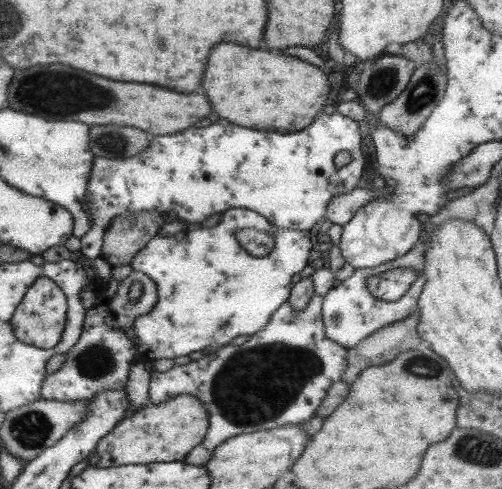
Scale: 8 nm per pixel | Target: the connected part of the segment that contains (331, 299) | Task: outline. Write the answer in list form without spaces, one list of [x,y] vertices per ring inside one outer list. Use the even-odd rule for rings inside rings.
[[[416,244],[414,248],[398,260],[386,262],[373,268],[358,268],[350,277],[342,280],[342,283],[334,285],[328,290],[324,301],[322,301],[322,318],[326,336],[349,349],[373,332],[379,331],[390,323],[402,320],[418,310],[418,298],[426,282],[426,276],[421,271],[424,267],[424,253],[426,253],[426,245]],[[394,268],[410,268],[410,270],[416,272],[416,280],[412,283],[408,292],[395,302],[380,300],[372,296],[366,286],[366,279],[370,276],[378,276],[382,272],[388,272],[388,270],[394,270]]]

